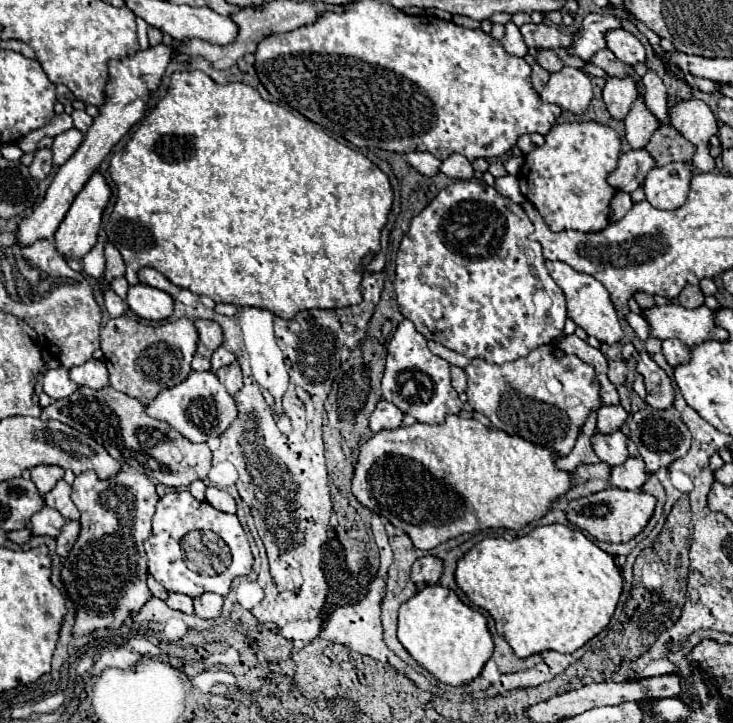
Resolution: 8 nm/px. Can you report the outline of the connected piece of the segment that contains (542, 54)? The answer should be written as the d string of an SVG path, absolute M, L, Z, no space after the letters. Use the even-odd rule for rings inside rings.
M540 49L538 55L536 55L536 61L550 73L554 71L560 71L564 65L570 65L570 67L584 67L586 63L578 63L578 59L570 59L570 55L566 55L566 49L554 49L554 51L544 51Z

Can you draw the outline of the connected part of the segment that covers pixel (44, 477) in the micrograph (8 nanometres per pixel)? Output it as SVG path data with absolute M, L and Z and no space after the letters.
M38 465L34 469L30 469L32 473L32 481L36 485L36 489L44 495L48 493L56 481L60 481L64 477L64 469L62 467L48 467L48 465Z

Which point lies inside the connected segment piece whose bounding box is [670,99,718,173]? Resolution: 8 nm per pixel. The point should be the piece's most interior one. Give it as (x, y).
(693, 119)

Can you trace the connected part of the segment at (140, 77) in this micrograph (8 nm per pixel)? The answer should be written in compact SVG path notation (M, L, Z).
M160 43L156 47L150 47L148 51L138 51L134 57L130 57L126 61L110 61L110 83L106 87L108 99L100 107L100 115L94 119L94 125L90 127L90 131L84 137L78 151L58 169L58 173L56 173L54 181L50 183L42 203L32 211L30 217L24 217L18 223L16 243L20 247L28 247L38 239L52 239L54 237L54 233L56 233L58 225L62 223L64 215L68 213L74 197L82 191L82 187L92 177L92 173L98 169L102 159L112 151L112 147L120 141L120 137L124 133L128 133L128 129L132 125L136 125L140 121L140 117L144 115L144 109L148 107L148 97L152 95L154 89L158 89L160 77L166 71L168 59L174 53L176 53L174 49Z

